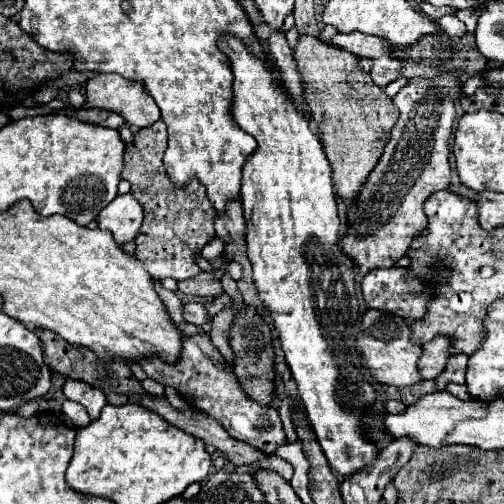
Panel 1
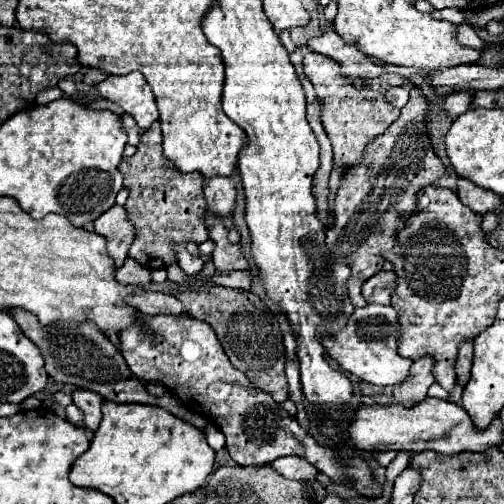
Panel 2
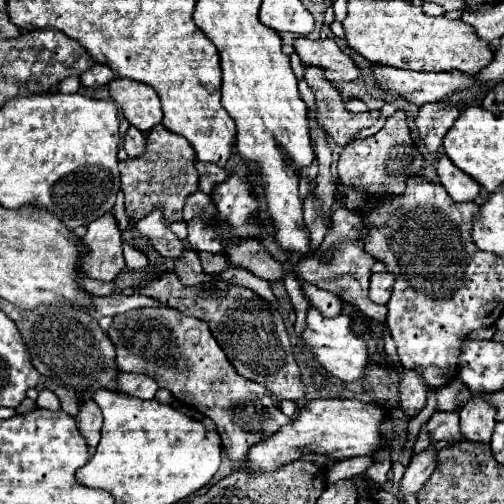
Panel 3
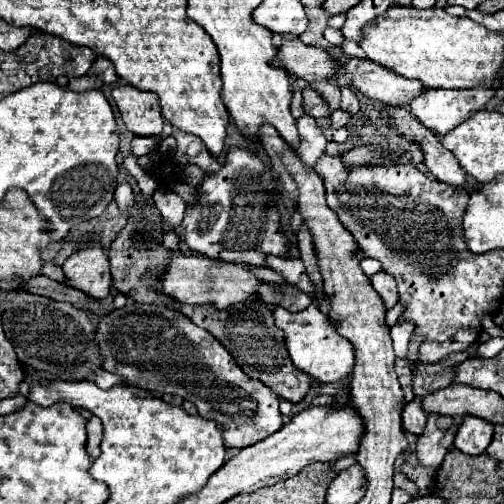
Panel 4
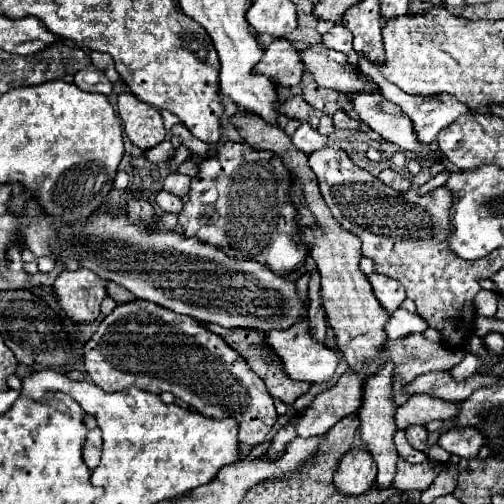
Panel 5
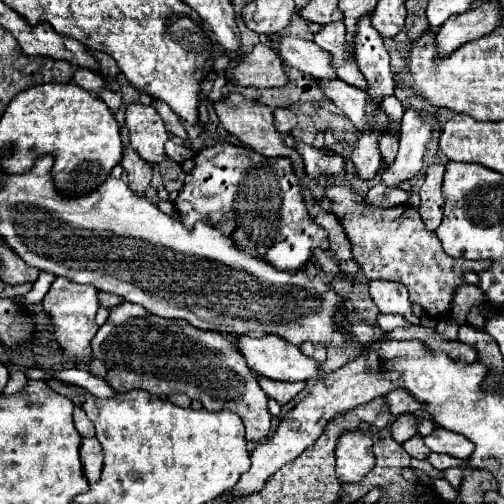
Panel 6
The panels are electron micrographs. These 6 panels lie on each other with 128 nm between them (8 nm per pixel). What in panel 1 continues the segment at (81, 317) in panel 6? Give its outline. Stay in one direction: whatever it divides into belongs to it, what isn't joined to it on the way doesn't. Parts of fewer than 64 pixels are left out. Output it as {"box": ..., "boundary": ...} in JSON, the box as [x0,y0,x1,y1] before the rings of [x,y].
{"box":[98,192,142,244],"boundary":[[[130,192],[116,196],[116,200],[112,200],[98,214],[98,228],[112,232],[118,244],[134,240],[140,224],[142,224],[142,206]]]}

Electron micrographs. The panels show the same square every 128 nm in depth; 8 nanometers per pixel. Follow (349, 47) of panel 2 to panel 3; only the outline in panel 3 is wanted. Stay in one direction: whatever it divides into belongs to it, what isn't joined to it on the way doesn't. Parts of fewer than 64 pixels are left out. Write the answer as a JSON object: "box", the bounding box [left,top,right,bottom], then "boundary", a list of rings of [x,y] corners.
{"box":[294,38,362,82],"boundary":[[[298,38],[294,42],[294,50],[298,52],[302,64],[326,68],[328,70],[326,78],[330,82],[348,82],[356,80],[362,74],[362,70],[354,64],[354,60],[340,50],[334,38],[324,40]]]}

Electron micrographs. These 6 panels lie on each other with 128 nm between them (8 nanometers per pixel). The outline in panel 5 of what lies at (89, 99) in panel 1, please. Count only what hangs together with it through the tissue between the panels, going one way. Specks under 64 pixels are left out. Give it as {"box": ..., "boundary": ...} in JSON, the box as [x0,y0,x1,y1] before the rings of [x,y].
{"box":[118,92,166,150],"boundary":[[[132,92],[118,94],[118,114],[124,122],[126,136],[140,150],[148,150],[164,140],[166,130],[160,112],[138,100]]]}

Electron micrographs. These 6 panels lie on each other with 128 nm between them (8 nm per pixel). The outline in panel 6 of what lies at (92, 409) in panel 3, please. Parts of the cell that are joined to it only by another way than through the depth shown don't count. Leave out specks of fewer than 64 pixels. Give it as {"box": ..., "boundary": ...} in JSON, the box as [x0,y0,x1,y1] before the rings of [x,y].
{"box":[80,438,102,482],"boundary":[[[82,438],[80,446],[80,458],[82,458],[82,468],[88,478],[88,482],[96,482],[102,472],[102,448],[96,438]]]}

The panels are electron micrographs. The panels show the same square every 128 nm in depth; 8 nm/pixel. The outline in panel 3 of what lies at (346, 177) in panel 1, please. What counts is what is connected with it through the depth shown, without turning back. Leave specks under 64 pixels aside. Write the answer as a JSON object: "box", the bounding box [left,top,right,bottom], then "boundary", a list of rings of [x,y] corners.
{"box":[304,68,380,148],"boundary":[[[304,68],[304,72],[304,78],[316,96],[318,122],[340,148],[346,148],[356,140],[360,130],[370,128],[380,118],[380,110],[368,110],[362,114],[348,112],[342,92],[332,82],[324,80],[320,68]]]}

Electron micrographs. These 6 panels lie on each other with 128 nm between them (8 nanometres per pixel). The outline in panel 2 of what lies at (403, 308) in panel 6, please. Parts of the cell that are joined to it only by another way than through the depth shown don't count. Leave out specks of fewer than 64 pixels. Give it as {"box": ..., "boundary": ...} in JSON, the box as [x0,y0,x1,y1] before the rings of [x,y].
{"box":[362,270,396,304],"boundary":[[[382,270],[362,284],[362,296],[368,304],[390,304],[390,298],[396,292],[394,286],[396,280],[392,280],[392,274],[386,274]]]}

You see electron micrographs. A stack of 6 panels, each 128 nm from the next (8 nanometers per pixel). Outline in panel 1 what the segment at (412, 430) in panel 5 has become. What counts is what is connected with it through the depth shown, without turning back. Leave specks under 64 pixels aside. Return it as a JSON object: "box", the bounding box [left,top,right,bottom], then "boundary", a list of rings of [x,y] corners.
{"box":[420,336,452,380],"boundary":[[[436,336],[434,340],[426,342],[422,346],[422,358],[420,358],[420,374],[424,380],[436,378],[448,362],[452,348],[452,338],[450,336]]]}

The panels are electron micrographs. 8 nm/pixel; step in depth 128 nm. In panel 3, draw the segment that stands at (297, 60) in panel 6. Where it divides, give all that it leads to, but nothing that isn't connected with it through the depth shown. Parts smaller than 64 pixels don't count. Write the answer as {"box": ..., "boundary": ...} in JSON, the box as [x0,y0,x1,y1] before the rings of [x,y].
{"box":[374,64,476,106],"boundary":[[[380,64],[374,66],[374,72],[376,82],[382,84],[382,88],[412,100],[416,106],[438,102],[452,92],[460,92],[470,88],[470,84],[476,84],[476,76],[468,76],[464,72],[412,72]]]}

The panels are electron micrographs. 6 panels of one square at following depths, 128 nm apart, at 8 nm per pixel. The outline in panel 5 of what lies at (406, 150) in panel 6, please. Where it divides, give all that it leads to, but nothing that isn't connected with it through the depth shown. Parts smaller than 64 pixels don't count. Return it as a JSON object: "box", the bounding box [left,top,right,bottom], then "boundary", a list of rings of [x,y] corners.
{"box":[358,56,474,144],"boundary":[[[360,56],[360,60],[358,60],[358,68],[360,68],[360,72],[364,72],[368,78],[372,78],[376,84],[380,84],[380,92],[382,92],[384,98],[388,98],[390,102],[398,104],[398,106],[404,110],[404,114],[408,114],[408,118],[412,120],[414,130],[416,130],[420,142],[426,142],[426,144],[434,142],[436,136],[438,136],[444,128],[448,128],[458,116],[462,116],[462,114],[474,114],[474,110],[470,110],[466,104],[460,104],[460,102],[458,102],[456,98],[452,98],[450,94],[416,96],[416,94],[408,94],[408,92],[404,92],[402,88],[396,88],[394,84],[390,84],[390,82],[380,74],[378,66],[372,64],[372,62],[368,62],[368,60],[364,60],[364,56]]]}

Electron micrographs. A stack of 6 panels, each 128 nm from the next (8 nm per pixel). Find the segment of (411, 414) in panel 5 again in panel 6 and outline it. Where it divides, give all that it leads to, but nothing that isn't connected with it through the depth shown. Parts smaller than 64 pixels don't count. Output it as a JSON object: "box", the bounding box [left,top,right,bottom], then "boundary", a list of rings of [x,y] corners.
{"box":[392,414,418,442],"boundary":[[[404,414],[404,416],[398,416],[394,422],[392,422],[392,438],[396,442],[406,442],[410,436],[416,434],[416,424],[418,424],[418,416],[414,414]]]}

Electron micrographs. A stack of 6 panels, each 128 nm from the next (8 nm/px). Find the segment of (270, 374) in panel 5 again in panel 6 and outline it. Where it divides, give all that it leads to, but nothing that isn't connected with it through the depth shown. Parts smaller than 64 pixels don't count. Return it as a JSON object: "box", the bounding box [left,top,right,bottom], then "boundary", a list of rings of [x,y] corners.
{"box":[256,376,306,406],"boundary":[[[256,376],[260,388],[274,398],[276,402],[280,402],[282,406],[288,404],[306,384],[304,382],[278,382],[278,380],[264,380],[264,376]]]}

